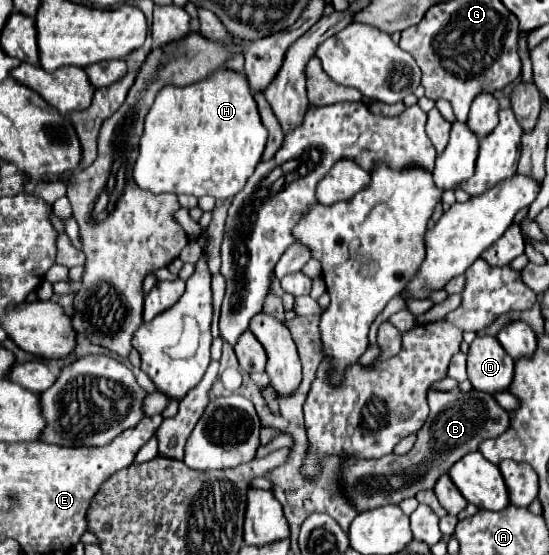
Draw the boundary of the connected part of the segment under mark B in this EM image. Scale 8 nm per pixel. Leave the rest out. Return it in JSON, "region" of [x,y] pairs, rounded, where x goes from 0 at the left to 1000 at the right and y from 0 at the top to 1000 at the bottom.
{"region":[[[781,706],[781,750],[770,771],[760,778],[760,796],[738,822],[705,818],[690,829],[647,829],[628,825],[628,890],[650,919],[676,919],[701,908],[727,908],[738,897],[752,897],[767,883],[792,876],[796,861],[814,854],[818,843],[847,818],[865,814],[887,789],[902,789],[927,771],[927,750],[883,706]]]}

